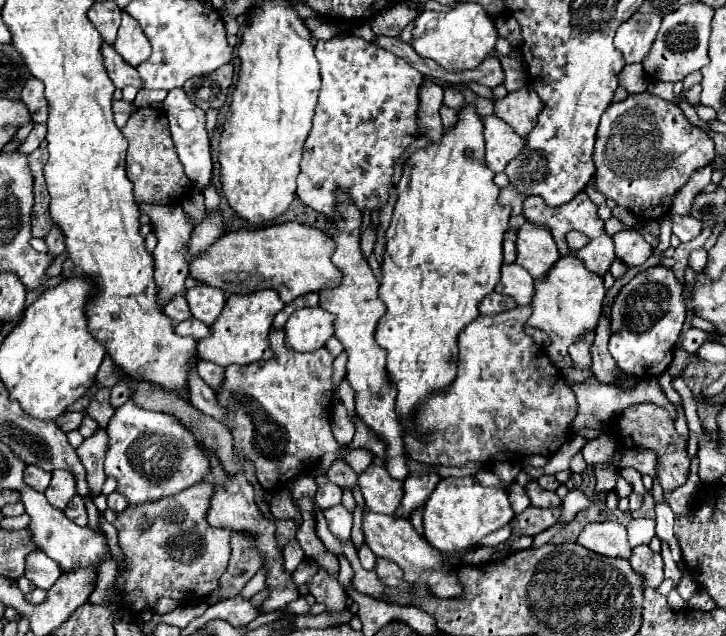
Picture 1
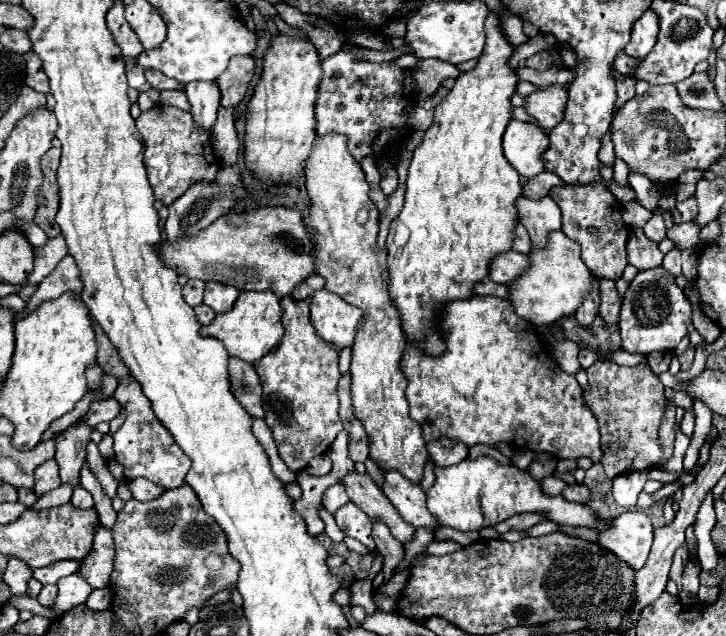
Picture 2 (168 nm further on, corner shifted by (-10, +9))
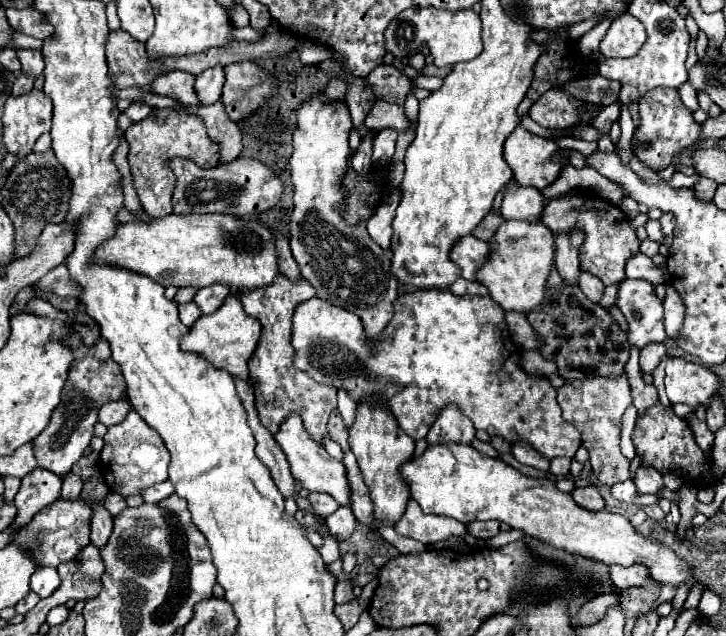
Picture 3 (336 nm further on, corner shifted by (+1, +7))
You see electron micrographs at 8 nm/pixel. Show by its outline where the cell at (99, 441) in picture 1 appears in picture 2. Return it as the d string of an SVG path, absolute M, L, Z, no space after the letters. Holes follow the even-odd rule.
M78 573L60 579L58 589L60 589L58 599L56 599L56 605L52 609L52 611L56 611L56 615L62 615L62 613L74 609L76 605L86 603L88 595L92 593L92 587Z

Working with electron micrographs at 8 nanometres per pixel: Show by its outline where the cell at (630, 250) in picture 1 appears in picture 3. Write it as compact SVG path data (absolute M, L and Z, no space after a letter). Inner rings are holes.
M635 253L627 265L625 265L625 273L629 279L647 279L653 285L665 283L663 273L657 269L657 265L643 253Z

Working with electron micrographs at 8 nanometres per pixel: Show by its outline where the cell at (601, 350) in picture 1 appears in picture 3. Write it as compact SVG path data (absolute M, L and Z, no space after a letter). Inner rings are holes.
M581 271L579 289L585 293L585 297L587 297L589 301L593 301L593 303L599 303L599 301L601 301L601 297L603 297L605 285L603 285L603 283L601 283L597 277L593 277L593 275L589 275L589 273Z

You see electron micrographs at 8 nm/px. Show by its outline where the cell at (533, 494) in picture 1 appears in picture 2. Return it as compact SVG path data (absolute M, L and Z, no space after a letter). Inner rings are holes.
M570 485L564 493L562 493L562 497L566 497L568 501L576 502L576 503L586 503L590 499L590 489L586 487L586 485Z

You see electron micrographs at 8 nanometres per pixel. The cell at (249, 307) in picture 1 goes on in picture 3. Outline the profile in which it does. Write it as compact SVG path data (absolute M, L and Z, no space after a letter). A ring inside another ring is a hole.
M233 291L215 313L201 315L195 321L189 333L181 339L181 349L199 353L207 361L211 361L211 365L225 369L239 379L247 379L247 361L257 349L259 339L261 339L261 323L245 313L239 293Z

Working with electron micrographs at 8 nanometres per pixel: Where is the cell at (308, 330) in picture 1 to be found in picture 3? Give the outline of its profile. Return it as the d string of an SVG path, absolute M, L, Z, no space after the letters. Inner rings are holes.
M441 289L399 295L395 301L395 315L383 331L383 341L365 341L361 319L355 313L313 297L299 303L295 309L293 347L297 351L297 369L309 373L315 381L323 381L323 385L345 389L355 401L365 397L365 393L383 391L401 429L415 441L425 439L439 413L453 403L473 421L477 431L485 431L491 437L503 437L509 443L525 441L547 459L561 455L573 457L581 445L579 429L561 417L561 407L555 399L551 381L547 377L531 377L521 369L521 355L509 335L505 311L489 295L457 297Z

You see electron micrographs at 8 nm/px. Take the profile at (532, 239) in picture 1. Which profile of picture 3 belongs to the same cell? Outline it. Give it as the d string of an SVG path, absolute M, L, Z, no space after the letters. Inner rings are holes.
M517 183L507 185L503 205L501 205L503 219L537 223L541 217L541 209L543 209L543 197L537 189L523 187Z

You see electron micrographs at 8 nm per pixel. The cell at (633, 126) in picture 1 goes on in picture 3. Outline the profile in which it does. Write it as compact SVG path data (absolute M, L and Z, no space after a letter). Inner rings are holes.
M651 89L639 101L639 125L633 135L639 145L633 149L637 159L653 171L661 171L671 165L673 157L685 149L695 149L701 141L701 123L693 119L693 113L681 103L677 89Z

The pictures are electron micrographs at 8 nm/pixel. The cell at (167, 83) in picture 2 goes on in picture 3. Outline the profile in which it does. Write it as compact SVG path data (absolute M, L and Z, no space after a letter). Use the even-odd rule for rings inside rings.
M173 71L153 79L151 89L157 95L171 97L185 105L199 105L197 95L193 93L193 81L195 81L195 75L189 75L185 71Z

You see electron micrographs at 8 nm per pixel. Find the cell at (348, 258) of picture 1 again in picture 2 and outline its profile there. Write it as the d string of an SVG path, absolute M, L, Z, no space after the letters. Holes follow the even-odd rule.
M324 135L316 137L314 147L306 159L306 191L310 197L310 223L308 231L314 241L314 263L316 273L326 279L326 287L340 295L350 305L356 305L364 311L362 325L356 333L356 341L352 347L352 407L358 421L364 425L370 441L370 459L378 463L384 471L400 471L412 483L422 481L424 463L428 459L426 443L422 437L420 423L412 421L408 415L408 401L406 401L406 377L400 371L402 351L406 347L402 319L398 315L396 305L392 305L388 293L388 263L386 263L386 249L376 245L378 235L378 209L368 197L368 183L364 171L356 159L348 153L348 139L344 135Z

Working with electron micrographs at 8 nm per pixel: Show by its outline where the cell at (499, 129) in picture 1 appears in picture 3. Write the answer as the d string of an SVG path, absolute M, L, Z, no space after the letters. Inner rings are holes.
M515 127L515 131L505 141L503 157L519 185L533 185L543 189L555 181L563 167L561 161L551 161L555 151L559 151L559 147L551 139L533 135L523 127Z

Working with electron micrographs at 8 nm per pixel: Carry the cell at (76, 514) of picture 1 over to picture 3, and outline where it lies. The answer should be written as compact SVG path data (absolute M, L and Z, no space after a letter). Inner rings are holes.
M67 473L69 477L63 479L63 491L61 491L61 499L67 499L67 501L77 501L79 495L81 495L81 489L83 489L83 481L71 473Z

